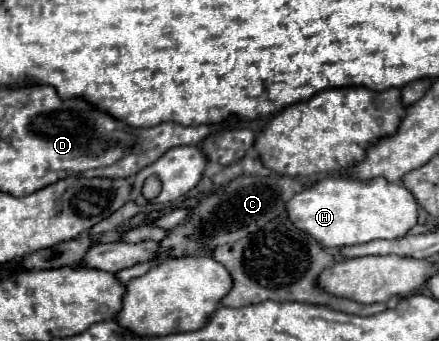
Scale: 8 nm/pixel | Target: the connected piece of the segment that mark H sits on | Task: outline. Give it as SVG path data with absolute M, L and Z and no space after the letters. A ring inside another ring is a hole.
M328 175L290 199L288 217L298 229L318 239L322 247L346 247L374 239L402 239L418 221L418 203L402 183L390 183L382 177L356 181Z

